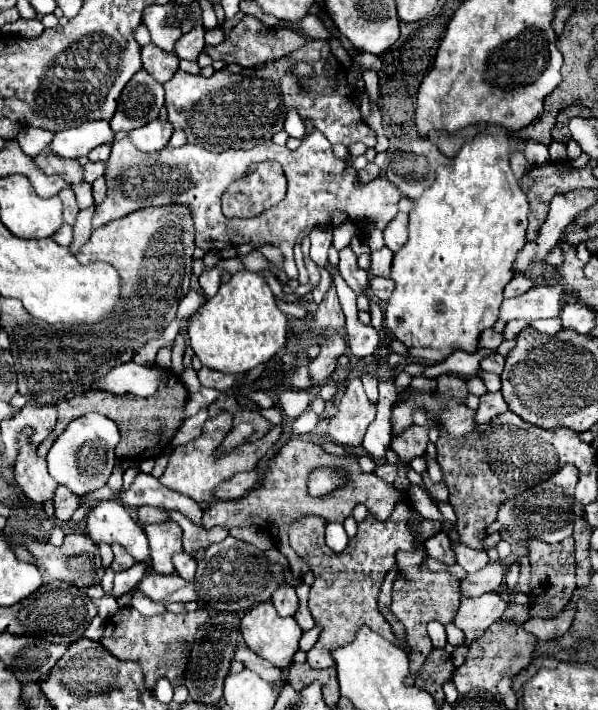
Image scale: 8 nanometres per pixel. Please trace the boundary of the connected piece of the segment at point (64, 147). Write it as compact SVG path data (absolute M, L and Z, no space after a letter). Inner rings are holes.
M87 121L77 127L55 133L49 149L59 157L85 157L91 149L103 143L113 143L113 131L107 121Z

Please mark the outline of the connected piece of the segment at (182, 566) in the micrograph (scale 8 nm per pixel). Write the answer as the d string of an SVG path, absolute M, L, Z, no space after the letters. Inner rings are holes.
M179 553L179 555L175 555L175 569L183 579L193 581L195 579L195 571L197 571L197 563L195 563L195 559L191 555Z

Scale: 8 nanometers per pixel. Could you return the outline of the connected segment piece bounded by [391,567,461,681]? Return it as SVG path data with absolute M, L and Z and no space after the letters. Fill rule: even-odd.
M419 567L417 575L411 575L409 579L413 579L413 585L421 587L421 593L411 595L411 599L407 599L407 601L391 601L391 613L393 613L393 617L399 617L397 621L401 621L403 627L405 627L407 635L403 639L399 639L399 643L409 647L409 669L411 669L411 679L415 681L417 673L423 667L423 661L433 651L431 639L429 639L427 629L425 629L427 623L433 621L433 619L439 621L439 623L453 621L453 617L457 613L457 607L459 607L459 597L461 595L459 595L459 579L453 577L449 571L433 573L425 567Z

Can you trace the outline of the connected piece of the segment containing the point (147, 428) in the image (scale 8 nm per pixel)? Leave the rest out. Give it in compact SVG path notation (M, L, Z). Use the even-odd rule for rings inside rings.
M167 375L167 379L163 379L163 383L159 385L159 391L151 397L135 397L135 395L107 395L105 391L87 391L87 395L77 395L75 399L67 399L67 403L57 403L57 411L59 411L59 419L55 429L51 431L51 435L37 447L37 455L45 457L49 447L53 445L53 441L59 437L59 433L65 431L65 427L75 419L81 417L85 413L101 413L105 417L109 417L111 421L117 423L119 433L121 433L121 441L117 445L117 459L157 459L159 457L159 449L161 453L167 449L169 441L173 439L173 435L177 433L177 429L183 423L183 413L185 413L185 403L187 403L187 389L181 381L181 377L177 375Z

